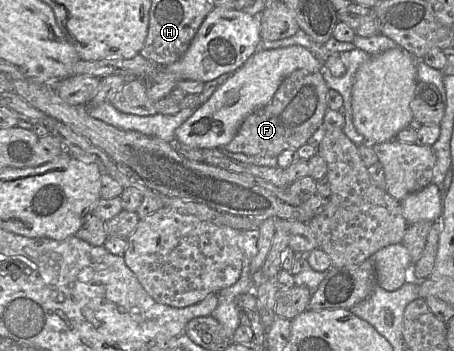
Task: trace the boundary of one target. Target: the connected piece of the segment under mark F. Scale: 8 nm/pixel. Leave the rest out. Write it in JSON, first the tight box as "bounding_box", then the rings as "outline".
{"bounding_box":[226,69,328,156],"outline":[[[300,69],[282,80],[272,100],[264,107],[249,114],[240,125],[226,149],[246,155],[276,156],[288,149],[298,150],[310,142],[322,126],[327,111],[328,87],[321,71]]]}

